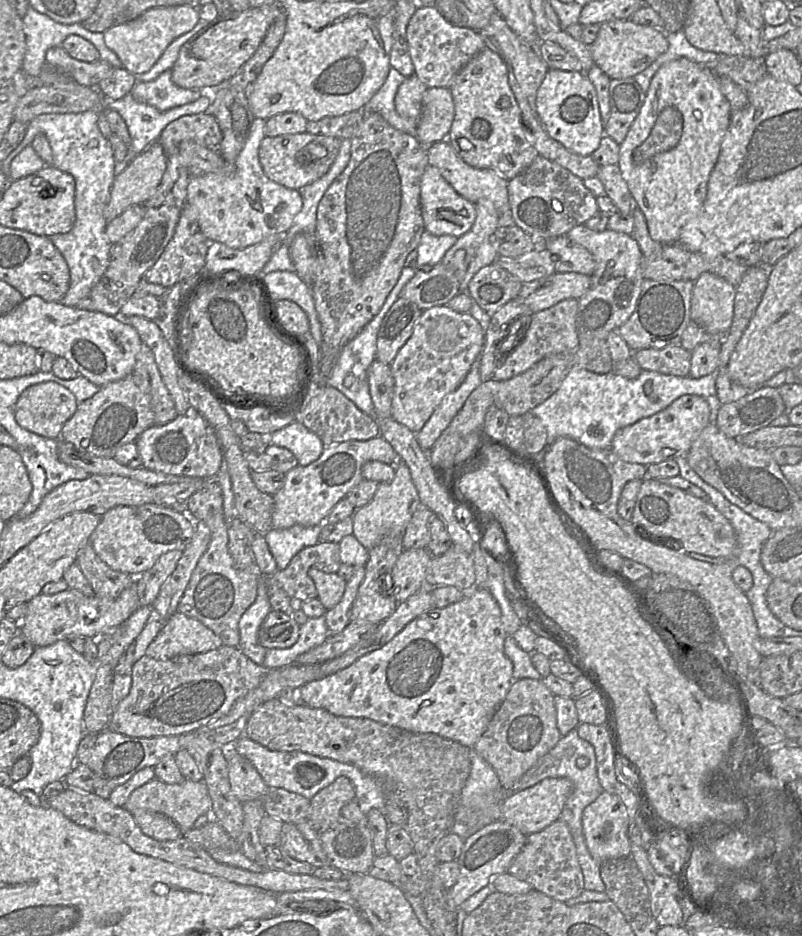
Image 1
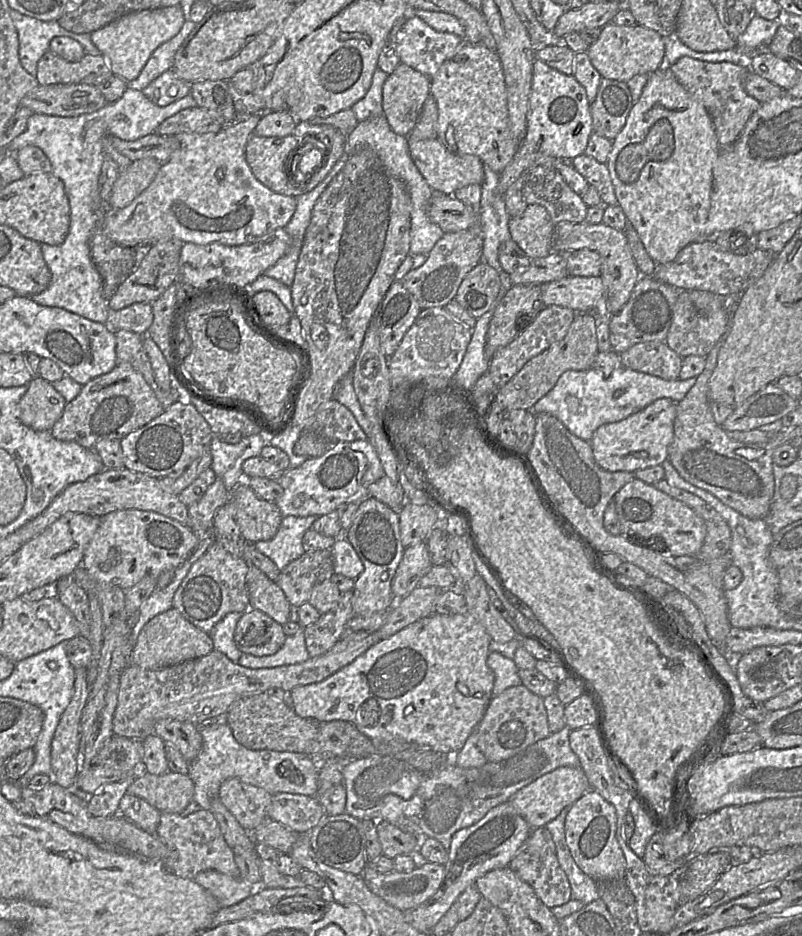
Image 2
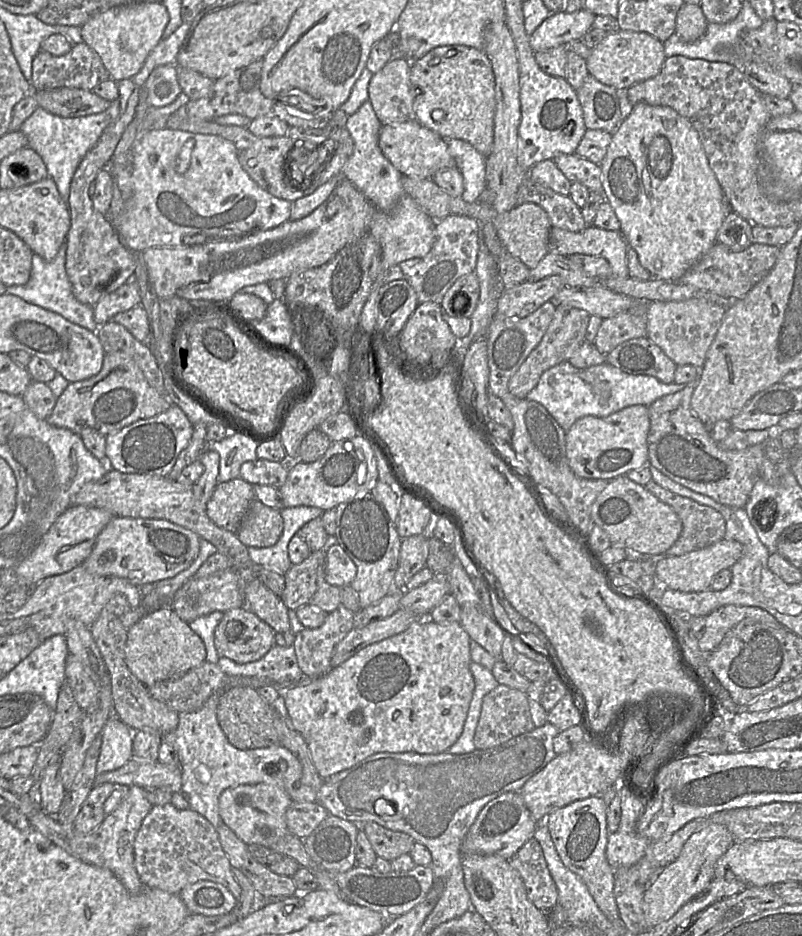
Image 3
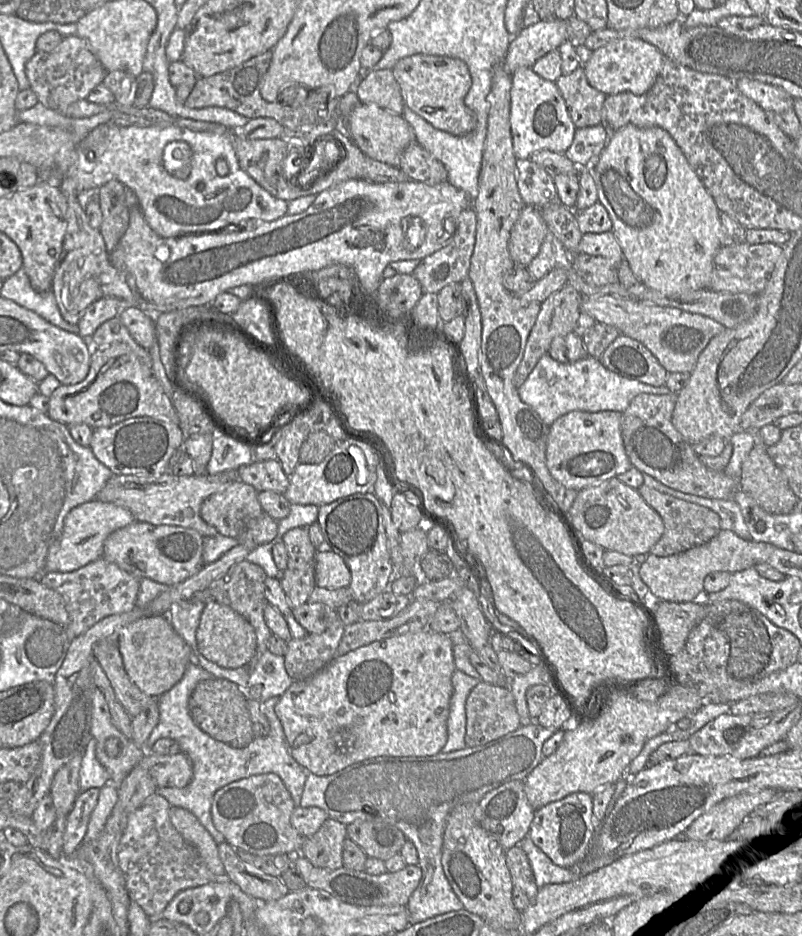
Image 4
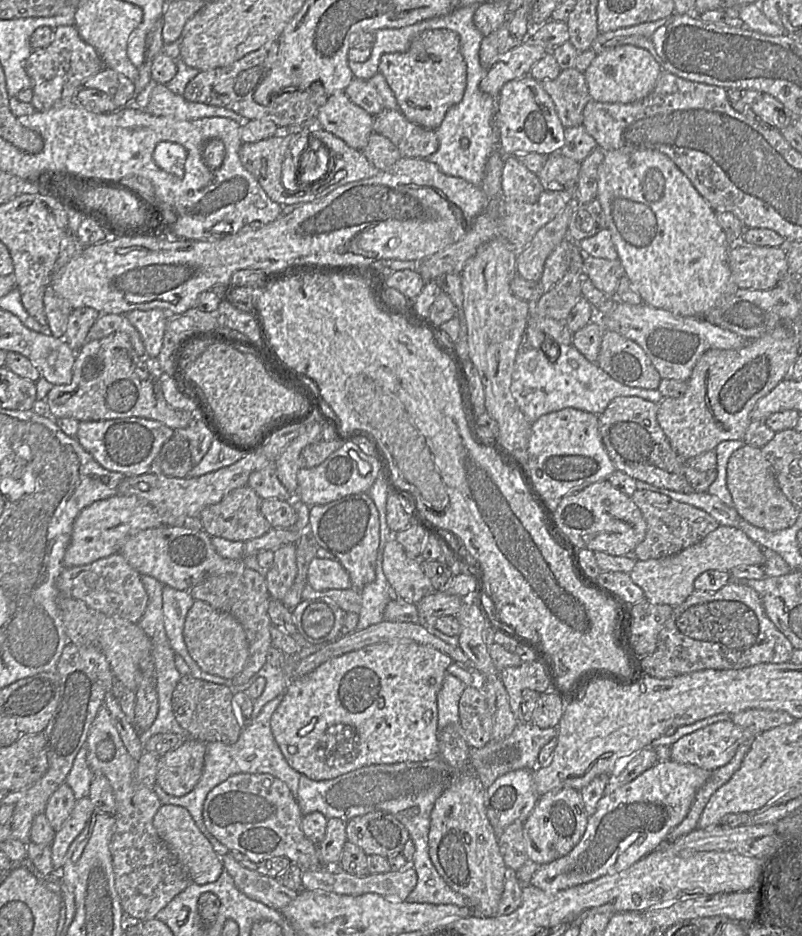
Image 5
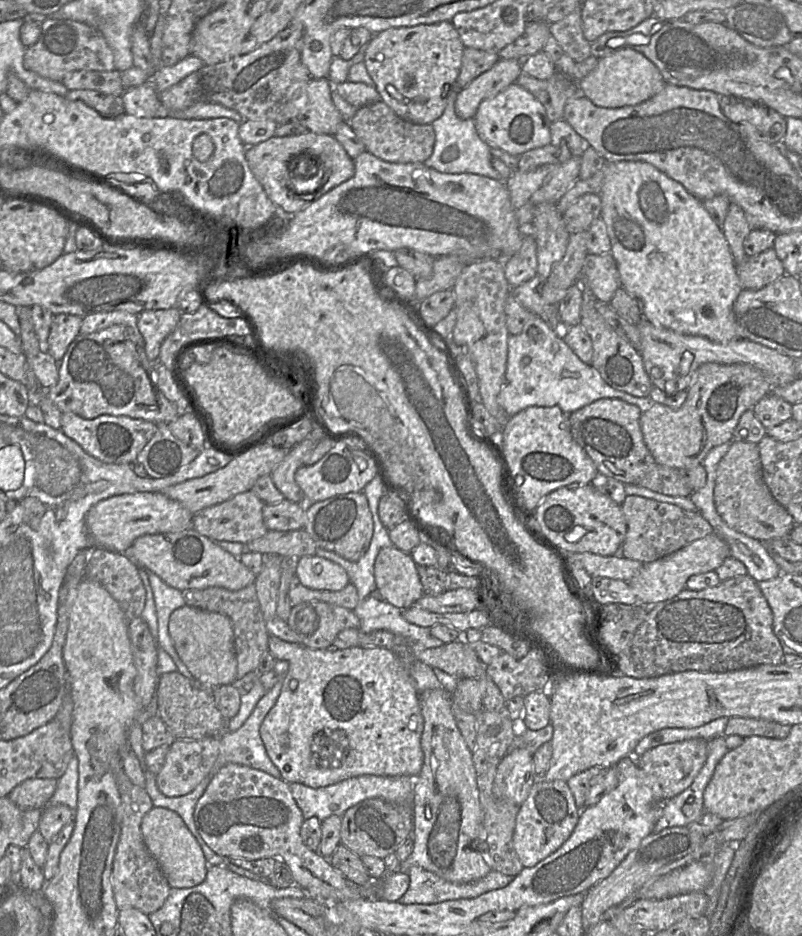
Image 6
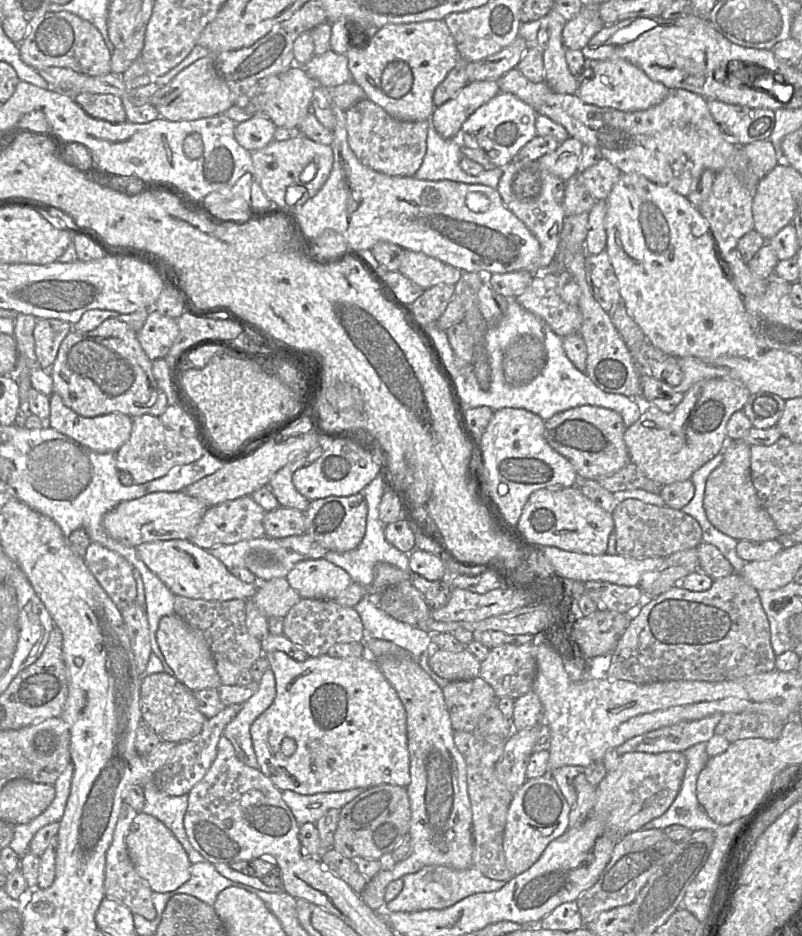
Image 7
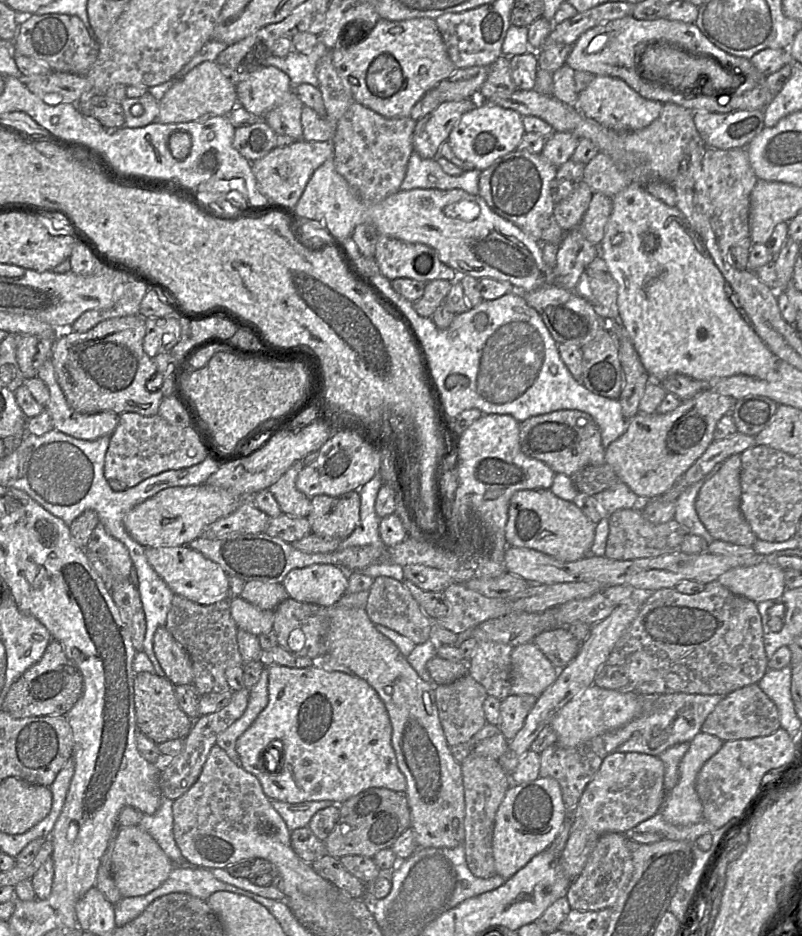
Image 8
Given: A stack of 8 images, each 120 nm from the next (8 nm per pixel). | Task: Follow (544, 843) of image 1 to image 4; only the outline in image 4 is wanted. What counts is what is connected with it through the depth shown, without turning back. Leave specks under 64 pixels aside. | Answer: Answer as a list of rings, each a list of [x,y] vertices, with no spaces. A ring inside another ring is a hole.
[[[520,846],[506,850],[506,865],[512,879],[512,901],[520,912],[536,900],[539,886],[525,851]]]

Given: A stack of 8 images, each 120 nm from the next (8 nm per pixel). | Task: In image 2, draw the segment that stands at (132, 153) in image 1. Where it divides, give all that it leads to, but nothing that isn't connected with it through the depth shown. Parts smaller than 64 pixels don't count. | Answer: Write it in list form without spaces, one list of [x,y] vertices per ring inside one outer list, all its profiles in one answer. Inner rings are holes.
[[[126,88],[120,99],[113,103],[107,103],[98,111],[102,111],[104,119],[111,119],[104,122],[104,128],[109,135],[126,141],[135,141],[145,135],[156,132],[158,126],[164,120],[179,111],[196,106],[197,103],[190,94],[167,106],[160,107],[150,101],[142,91]]]

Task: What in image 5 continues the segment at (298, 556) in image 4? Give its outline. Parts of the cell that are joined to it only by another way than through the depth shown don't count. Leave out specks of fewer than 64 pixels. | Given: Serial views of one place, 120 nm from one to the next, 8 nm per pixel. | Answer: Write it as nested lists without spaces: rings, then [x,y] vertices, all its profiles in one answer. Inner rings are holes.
[[[296,544],[281,546],[274,551],[273,565],[265,576],[270,598],[282,601],[296,575]]]

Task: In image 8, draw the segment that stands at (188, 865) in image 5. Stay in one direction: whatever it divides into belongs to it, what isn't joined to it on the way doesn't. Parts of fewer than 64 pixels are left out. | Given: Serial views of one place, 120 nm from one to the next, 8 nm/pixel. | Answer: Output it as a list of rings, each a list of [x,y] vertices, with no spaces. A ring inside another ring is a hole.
[[[139,825],[119,827],[113,837],[111,871],[123,898],[145,895],[158,888],[175,865],[154,838]]]

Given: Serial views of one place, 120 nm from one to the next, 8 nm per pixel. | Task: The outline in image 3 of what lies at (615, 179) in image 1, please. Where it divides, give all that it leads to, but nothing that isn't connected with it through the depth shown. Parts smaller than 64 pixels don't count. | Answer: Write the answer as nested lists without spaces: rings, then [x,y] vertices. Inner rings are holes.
[[[576,154],[557,155],[553,161],[569,181],[580,183],[586,186],[590,192],[604,196],[600,165]]]

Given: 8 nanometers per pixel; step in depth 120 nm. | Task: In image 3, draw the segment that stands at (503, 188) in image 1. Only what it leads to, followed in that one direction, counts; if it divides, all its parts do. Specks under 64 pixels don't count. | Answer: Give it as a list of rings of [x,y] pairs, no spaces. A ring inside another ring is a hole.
[[[418,120],[383,124],[379,132],[379,147],[393,166],[409,177],[431,179],[440,169],[456,167],[445,139]]]

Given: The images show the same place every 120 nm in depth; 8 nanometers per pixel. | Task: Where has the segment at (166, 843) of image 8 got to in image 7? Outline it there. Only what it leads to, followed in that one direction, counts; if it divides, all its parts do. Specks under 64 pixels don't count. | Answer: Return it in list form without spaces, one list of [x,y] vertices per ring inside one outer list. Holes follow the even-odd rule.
[[[154,781],[143,785],[144,807],[142,812],[164,823],[186,851],[192,864],[206,861],[190,844],[184,829],[184,816],[188,806],[188,795],[170,796],[158,789]]]

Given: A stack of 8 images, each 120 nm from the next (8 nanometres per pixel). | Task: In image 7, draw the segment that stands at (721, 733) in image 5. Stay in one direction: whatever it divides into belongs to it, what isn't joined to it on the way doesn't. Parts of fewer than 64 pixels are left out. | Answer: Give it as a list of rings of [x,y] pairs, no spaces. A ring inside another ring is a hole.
[[[678,751],[622,754],[617,768],[608,771],[596,786],[596,802],[591,816],[603,821],[604,835],[619,841],[626,834],[640,830],[647,822],[662,815],[680,790],[686,764],[684,753]]]

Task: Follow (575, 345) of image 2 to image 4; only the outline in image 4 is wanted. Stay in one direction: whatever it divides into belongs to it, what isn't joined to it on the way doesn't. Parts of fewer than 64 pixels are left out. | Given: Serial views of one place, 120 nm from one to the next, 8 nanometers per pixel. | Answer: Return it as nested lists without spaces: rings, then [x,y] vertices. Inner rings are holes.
[[[566,284],[541,303],[536,322],[527,339],[523,358],[514,375],[514,385],[517,389],[525,382],[539,359],[547,353],[552,340],[574,332],[581,313],[582,298],[583,296],[574,287]]]

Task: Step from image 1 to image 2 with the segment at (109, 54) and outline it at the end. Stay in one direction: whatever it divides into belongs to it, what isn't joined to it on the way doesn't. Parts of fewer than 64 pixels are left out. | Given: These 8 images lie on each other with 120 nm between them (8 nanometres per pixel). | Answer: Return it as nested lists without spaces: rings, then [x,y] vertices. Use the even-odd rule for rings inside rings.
[[[13,9],[10,16],[18,33],[20,63],[32,76],[36,76],[38,61],[49,51],[50,41],[56,36],[66,36],[78,41],[88,54],[101,54],[91,41],[89,33],[78,34],[61,27],[57,21],[39,20]]]

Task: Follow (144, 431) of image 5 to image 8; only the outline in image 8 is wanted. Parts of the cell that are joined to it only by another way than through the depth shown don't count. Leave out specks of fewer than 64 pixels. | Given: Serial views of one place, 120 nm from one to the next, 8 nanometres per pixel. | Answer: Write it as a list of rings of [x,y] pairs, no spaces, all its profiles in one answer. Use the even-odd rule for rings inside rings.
[[[51,359],[42,364],[37,377],[49,389],[46,409],[51,416],[53,429],[81,440],[96,440],[113,433],[119,421],[119,414],[114,412],[82,414],[73,410],[58,384]]]

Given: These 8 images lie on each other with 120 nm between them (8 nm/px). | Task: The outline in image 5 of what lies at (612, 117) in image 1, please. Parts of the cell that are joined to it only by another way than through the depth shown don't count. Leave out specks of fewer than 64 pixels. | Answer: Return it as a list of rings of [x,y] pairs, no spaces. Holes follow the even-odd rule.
[[[575,67],[562,69],[556,78],[539,82],[552,99],[561,124],[565,128],[582,125],[583,110],[593,100],[584,72]]]

